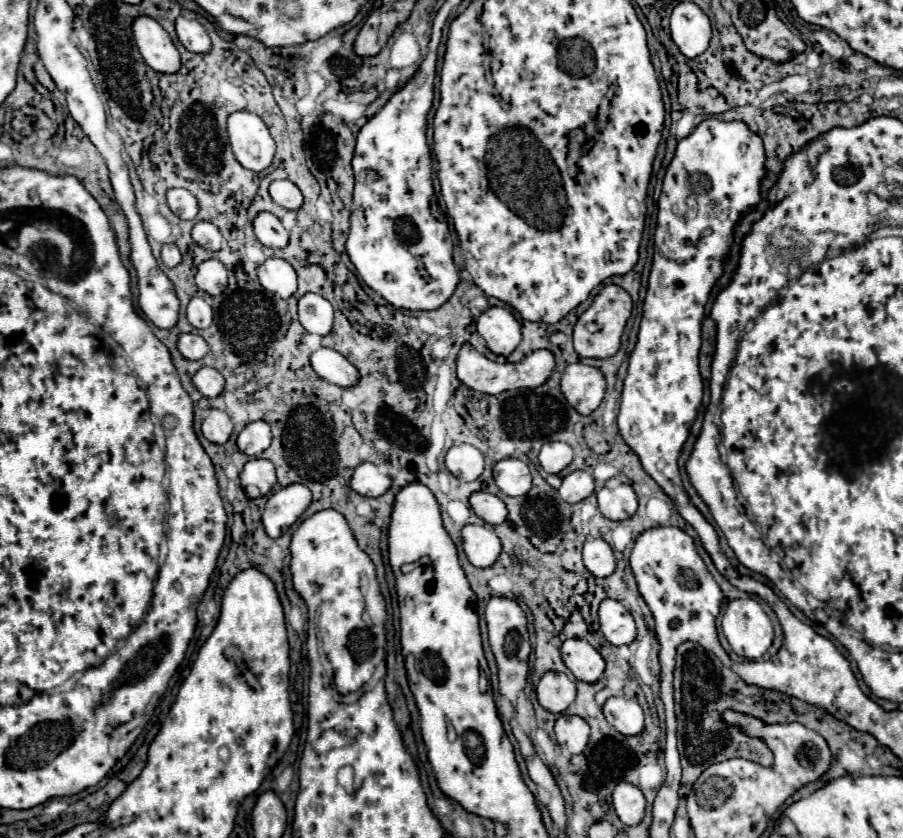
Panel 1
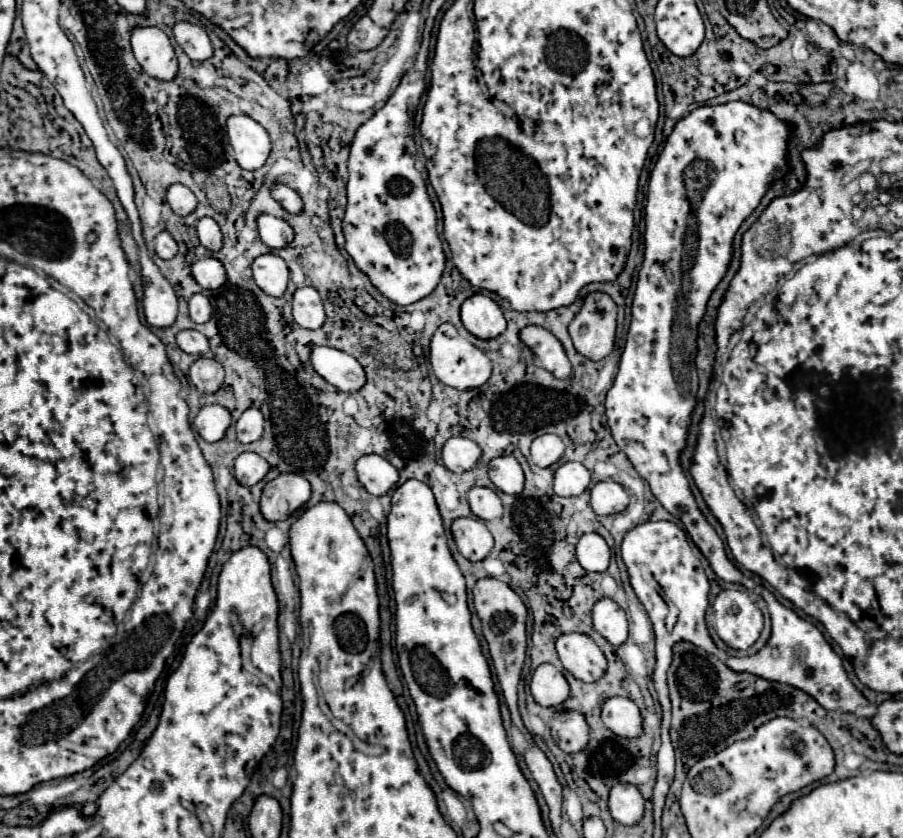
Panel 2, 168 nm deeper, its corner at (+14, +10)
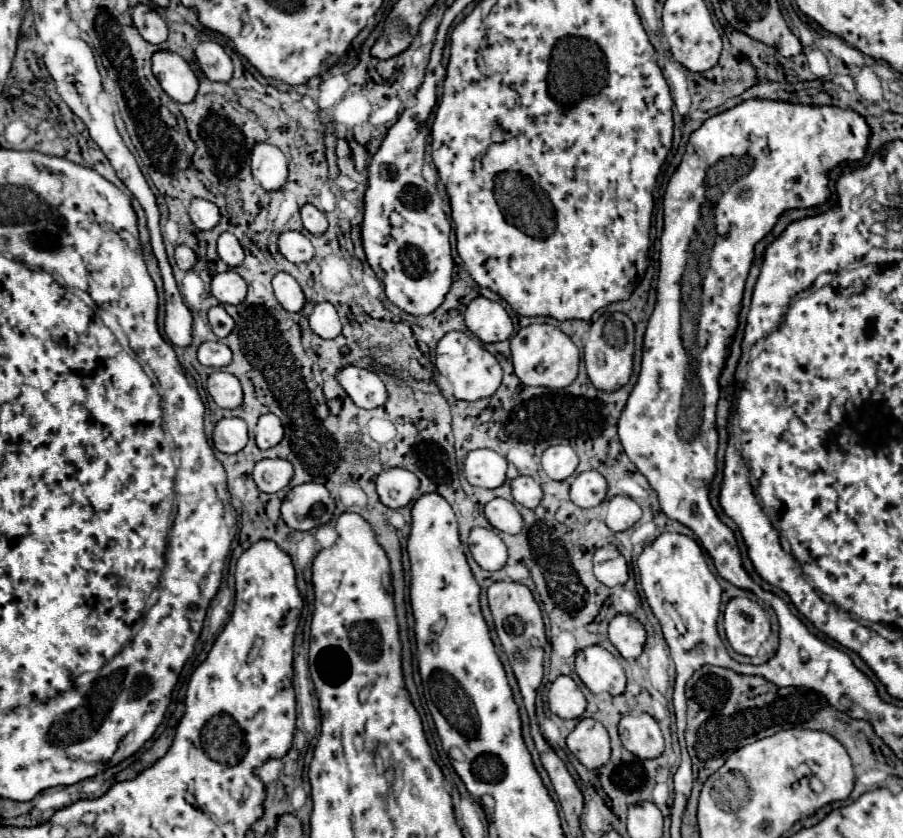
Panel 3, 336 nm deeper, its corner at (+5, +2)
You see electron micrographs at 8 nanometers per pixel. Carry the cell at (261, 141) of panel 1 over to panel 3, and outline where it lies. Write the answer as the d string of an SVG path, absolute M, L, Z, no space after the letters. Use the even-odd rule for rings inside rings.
M255 142L251 152L251 172L265 190L277 190L287 180L287 158L277 146Z

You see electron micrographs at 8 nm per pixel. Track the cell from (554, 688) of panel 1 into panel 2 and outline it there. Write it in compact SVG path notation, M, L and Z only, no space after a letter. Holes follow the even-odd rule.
M542 664L536 668L532 676L530 692L540 706L556 708L564 704L564 700L570 696L570 686L566 678L552 664Z

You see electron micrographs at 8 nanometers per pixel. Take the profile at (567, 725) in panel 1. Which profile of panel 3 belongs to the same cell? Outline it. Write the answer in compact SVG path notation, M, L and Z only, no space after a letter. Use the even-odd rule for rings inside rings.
M593 718L579 720L575 730L567 736L567 748L589 770L601 768L611 754L607 730Z

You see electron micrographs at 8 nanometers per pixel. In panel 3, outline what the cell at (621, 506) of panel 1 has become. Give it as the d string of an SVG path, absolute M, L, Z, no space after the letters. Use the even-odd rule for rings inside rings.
M613 496L607 502L607 516L605 516L605 524L613 530L613 532L621 532L631 528L637 520L641 518L641 508L635 500L631 500L629 496Z

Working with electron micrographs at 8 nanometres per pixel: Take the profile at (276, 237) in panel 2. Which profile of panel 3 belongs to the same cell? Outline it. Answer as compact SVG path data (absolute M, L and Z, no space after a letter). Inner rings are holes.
M283 232L279 236L279 252L293 264L309 262L313 258L313 246L301 232Z

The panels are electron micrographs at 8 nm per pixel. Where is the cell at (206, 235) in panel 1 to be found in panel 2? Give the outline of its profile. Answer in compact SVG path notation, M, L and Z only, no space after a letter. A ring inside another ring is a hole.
M202 218L202 220L198 220L196 230L198 230L200 244L202 244L206 250L218 252L218 250L222 248L222 232L220 232L220 226L216 224L216 220L212 220L212 218Z

